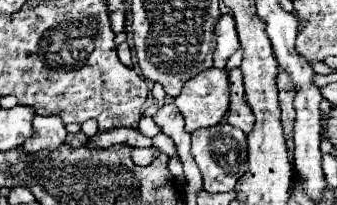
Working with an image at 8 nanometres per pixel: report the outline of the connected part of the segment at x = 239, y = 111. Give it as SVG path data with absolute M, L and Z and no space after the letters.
M239 68L229 70L229 86L231 86L231 108L229 108L229 124L241 128L245 134L251 132L255 124L255 116L251 108L245 104L245 90L243 90L243 74Z

